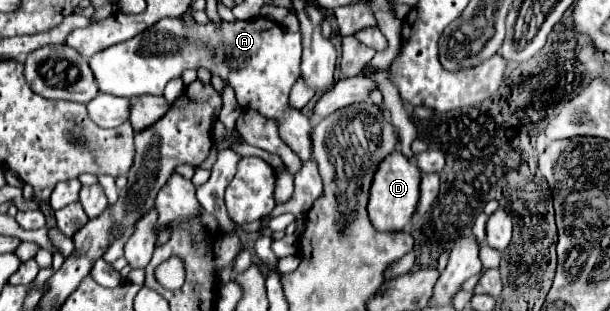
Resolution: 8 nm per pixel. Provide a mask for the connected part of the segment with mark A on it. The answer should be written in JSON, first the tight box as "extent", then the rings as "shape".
{"extent":[89,17,311,159],"shape":[[[165,17],[165,21],[157,21],[153,29],[141,33],[141,37],[133,37],[133,41],[125,41],[125,45],[113,45],[113,49],[105,49],[105,53],[97,53],[89,59],[89,65],[95,73],[97,85],[101,93],[117,95],[117,97],[139,97],[139,95],[163,95],[165,85],[171,79],[179,79],[185,69],[209,69],[211,75],[219,75],[229,87],[233,87],[239,107],[255,109],[263,117],[277,121],[279,137],[285,145],[289,145],[299,159],[311,159],[311,121],[299,109],[289,105],[289,91],[297,77],[301,75],[301,33],[289,33],[275,21],[267,17],[257,17],[251,21],[235,19],[233,23],[223,21],[217,25],[211,19],[207,23],[193,21],[191,25],[183,23],[183,17]]]}

